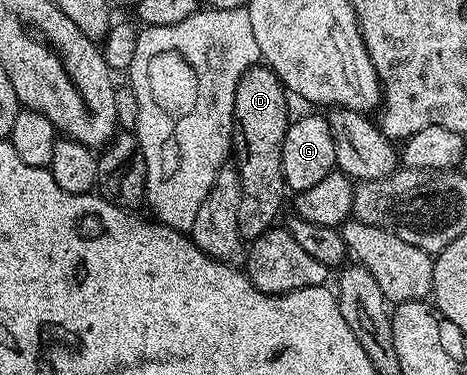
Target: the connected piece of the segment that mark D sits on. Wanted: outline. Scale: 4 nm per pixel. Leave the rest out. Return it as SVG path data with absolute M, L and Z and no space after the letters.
M259 63L246 70L236 87L234 100L234 132L232 134L232 164L238 171L242 202L238 212L240 235L247 242L264 235L275 224L282 196L288 193L282 170L284 135L290 126L292 112L286 106L288 90L273 71Z

